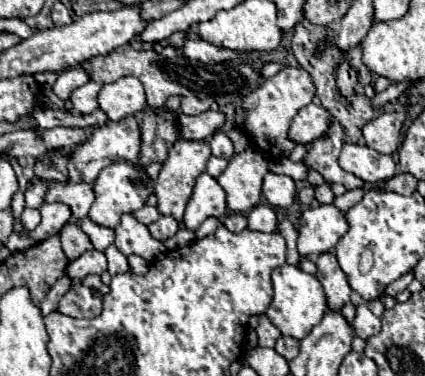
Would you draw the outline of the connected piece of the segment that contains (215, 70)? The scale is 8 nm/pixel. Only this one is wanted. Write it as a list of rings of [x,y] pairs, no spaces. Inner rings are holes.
[[[118,48],[106,56],[96,56],[80,66],[90,72],[94,82],[104,82],[104,84],[116,82],[118,78],[124,78],[124,76],[136,76],[146,90],[146,104],[150,108],[164,106],[168,96],[212,98],[218,102],[218,106],[226,106],[226,104],[232,104],[232,96],[244,98],[262,84],[262,74],[250,64],[232,64],[232,62],[230,64],[228,62],[202,64],[202,62],[190,62],[182,54],[174,58],[162,58],[158,52],[152,52],[152,50],[144,52],[144,50],[134,50],[134,48],[130,50]],[[244,72],[246,72],[246,86],[244,86]]]

